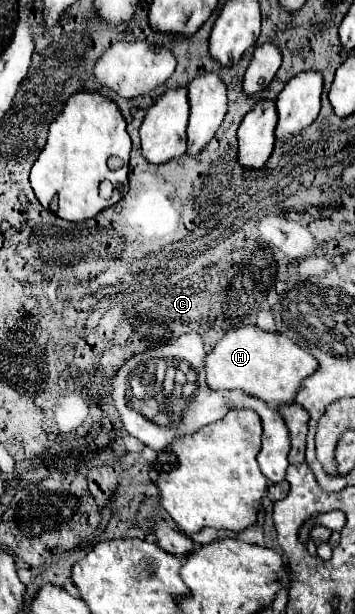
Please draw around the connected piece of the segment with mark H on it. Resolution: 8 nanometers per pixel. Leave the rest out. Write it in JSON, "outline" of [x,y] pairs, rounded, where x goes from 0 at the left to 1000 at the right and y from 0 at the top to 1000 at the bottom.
{"outline":[[[687,529],[642,539],[597,568],[580,575],[575,604],[580,624],[597,634],[676,634],[710,647],[738,650],[761,663],[789,663],[823,656],[845,624],[879,604],[890,604],[896,588],[823,559],[806,546],[738,539],[721,529]]]}

